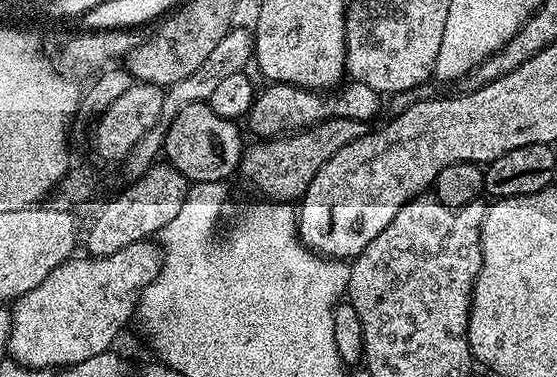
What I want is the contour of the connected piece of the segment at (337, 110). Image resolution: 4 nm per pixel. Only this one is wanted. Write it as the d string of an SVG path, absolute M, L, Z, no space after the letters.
M354 80L345 82L336 90L314 90L300 88L294 84L270 83L256 93L253 97L253 105L247 117L249 128L257 138L272 138L283 136L290 132L302 132L313 124L333 117L351 118L372 122L381 112L382 93L371 90L371 86L363 86L363 82Z

